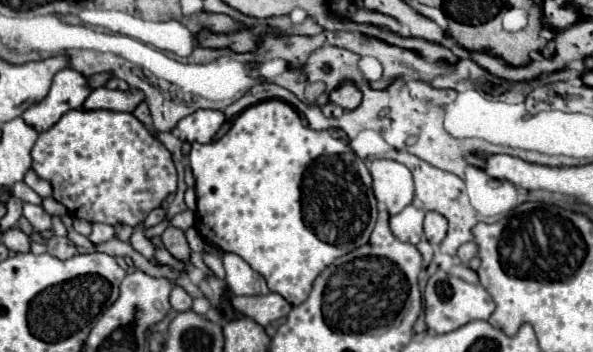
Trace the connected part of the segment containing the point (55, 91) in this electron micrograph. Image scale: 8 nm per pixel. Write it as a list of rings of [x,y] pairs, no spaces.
[[[70,67],[62,69],[54,75],[48,95],[40,103],[34,103],[30,109],[26,109],[22,113],[22,119],[38,133],[44,133],[54,127],[64,113],[80,109],[88,95],[90,89],[86,77]]]

